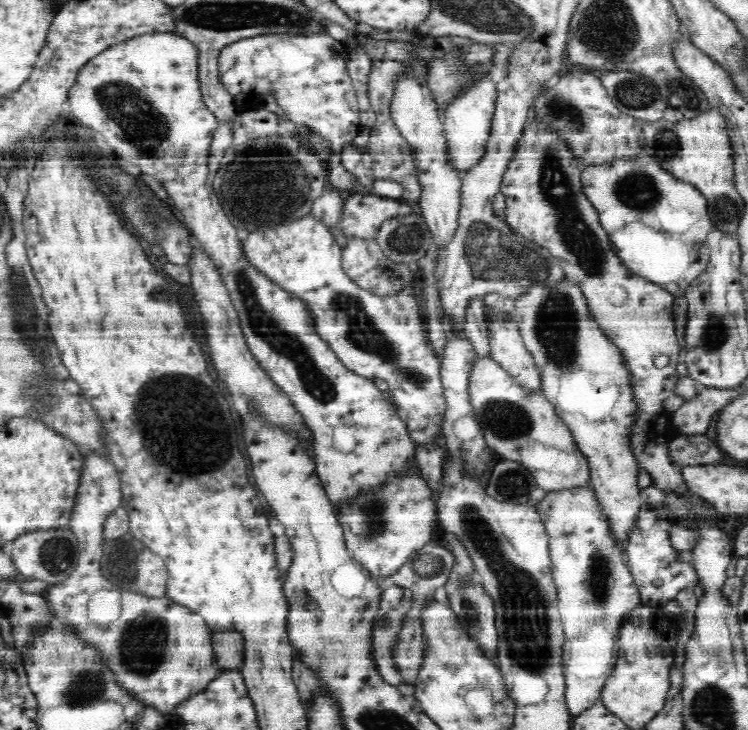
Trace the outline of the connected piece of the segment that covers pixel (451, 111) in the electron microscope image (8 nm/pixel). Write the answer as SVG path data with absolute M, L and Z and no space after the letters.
M490 76L474 84L464 96L458 96L450 107L438 115L446 139L447 164L456 177L463 178L478 166L487 154L487 145L491 136L492 120L495 112L497 92Z

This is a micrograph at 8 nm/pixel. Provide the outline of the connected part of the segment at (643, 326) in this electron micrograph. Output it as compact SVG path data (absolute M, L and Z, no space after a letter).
M530 120L501 183L500 191L506 195L502 217L560 260L566 281L581 288L592 318L624 351L634 377L632 385L641 400L639 427L652 420L660 412L660 402L674 394L680 352L673 319L675 295L659 284L638 278L622 264L613 250L611 235L600 223L598 209L584 193L584 172L556 137Z

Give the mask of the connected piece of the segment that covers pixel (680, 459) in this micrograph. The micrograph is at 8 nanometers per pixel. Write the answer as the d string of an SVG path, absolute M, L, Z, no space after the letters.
M709 433L680 435L666 445L669 460L676 465L708 464L729 462L730 459L719 448Z

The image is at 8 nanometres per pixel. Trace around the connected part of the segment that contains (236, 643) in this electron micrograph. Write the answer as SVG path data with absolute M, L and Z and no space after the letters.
M216 631L212 636L216 655L223 669L241 669L246 658L246 638L240 631Z

